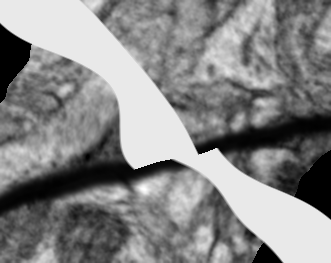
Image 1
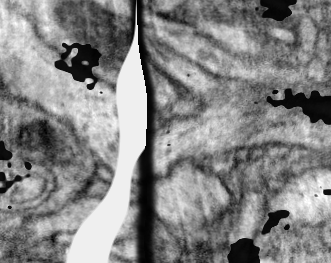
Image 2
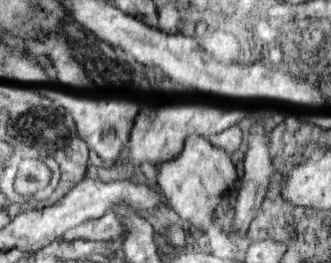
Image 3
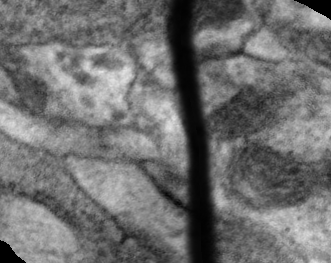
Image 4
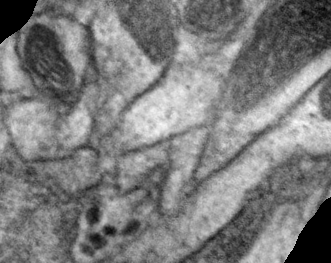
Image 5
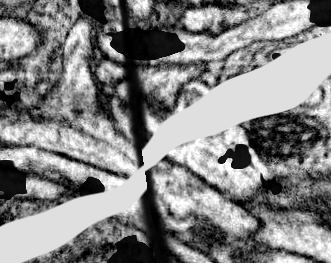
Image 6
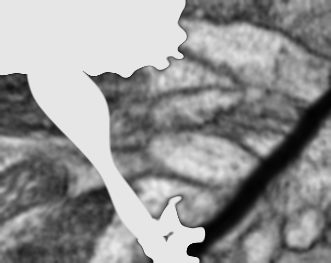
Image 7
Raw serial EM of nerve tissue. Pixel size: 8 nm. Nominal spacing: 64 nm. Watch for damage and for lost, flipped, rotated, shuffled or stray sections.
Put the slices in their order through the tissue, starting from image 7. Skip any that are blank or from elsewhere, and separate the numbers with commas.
7, 5, 4, 1, 6, 3, 2

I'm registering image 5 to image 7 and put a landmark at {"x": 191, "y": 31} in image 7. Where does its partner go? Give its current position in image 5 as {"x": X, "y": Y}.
{"x": 252, "y": 170}

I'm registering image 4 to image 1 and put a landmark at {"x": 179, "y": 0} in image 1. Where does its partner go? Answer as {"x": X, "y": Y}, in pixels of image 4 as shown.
{"x": 50, "y": 151}

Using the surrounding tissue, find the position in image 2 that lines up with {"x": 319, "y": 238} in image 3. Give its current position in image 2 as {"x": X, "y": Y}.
{"x": 321, "y": 250}

